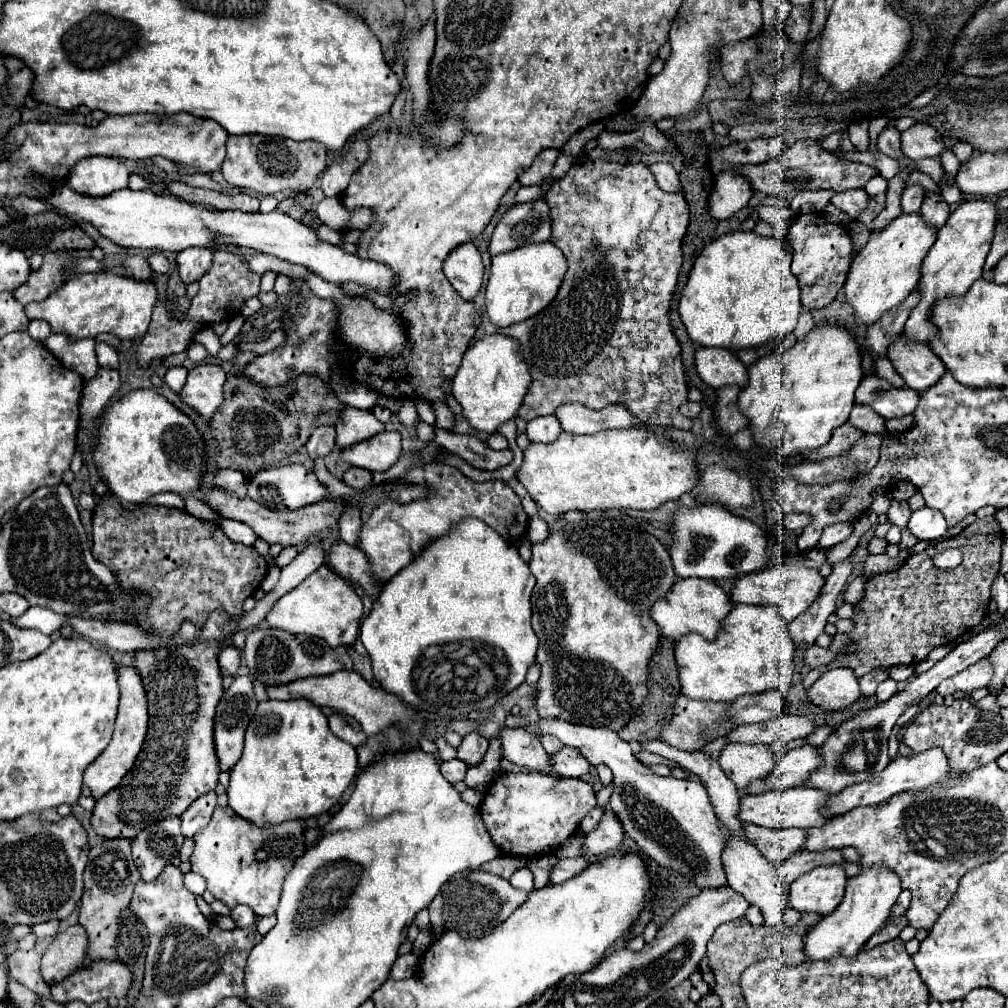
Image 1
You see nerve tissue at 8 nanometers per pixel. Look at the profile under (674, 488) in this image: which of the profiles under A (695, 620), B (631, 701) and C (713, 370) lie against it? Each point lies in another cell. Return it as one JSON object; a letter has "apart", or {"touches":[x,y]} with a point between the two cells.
{"A":"apart","B":{"touches":[589,511]},"C":"apart"}

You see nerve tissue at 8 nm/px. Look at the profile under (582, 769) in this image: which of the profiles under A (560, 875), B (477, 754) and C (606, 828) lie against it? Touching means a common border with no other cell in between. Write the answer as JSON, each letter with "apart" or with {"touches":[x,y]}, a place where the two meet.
{"A":"apart","B":"apart","C":"apart"}

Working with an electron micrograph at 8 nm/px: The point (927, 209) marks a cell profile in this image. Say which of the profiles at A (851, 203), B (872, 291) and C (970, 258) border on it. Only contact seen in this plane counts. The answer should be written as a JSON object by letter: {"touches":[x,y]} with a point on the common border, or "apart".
{"A":"apart","B":{"touches":[926,223]},"C":{"touches":[945,223]}}

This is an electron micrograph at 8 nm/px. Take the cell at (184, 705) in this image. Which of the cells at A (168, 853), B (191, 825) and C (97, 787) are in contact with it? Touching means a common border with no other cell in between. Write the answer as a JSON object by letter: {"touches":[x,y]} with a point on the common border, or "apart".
{"A":{"touches":[155,823]},"B":{"touches":[194,801]},"C":{"touches":[145,733]}}

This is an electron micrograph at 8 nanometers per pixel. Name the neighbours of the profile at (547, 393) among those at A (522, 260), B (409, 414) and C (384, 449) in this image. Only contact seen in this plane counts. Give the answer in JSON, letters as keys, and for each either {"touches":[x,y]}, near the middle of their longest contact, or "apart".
{"A":{"touches":[556,292]},"B":"apart","C":"apart"}

